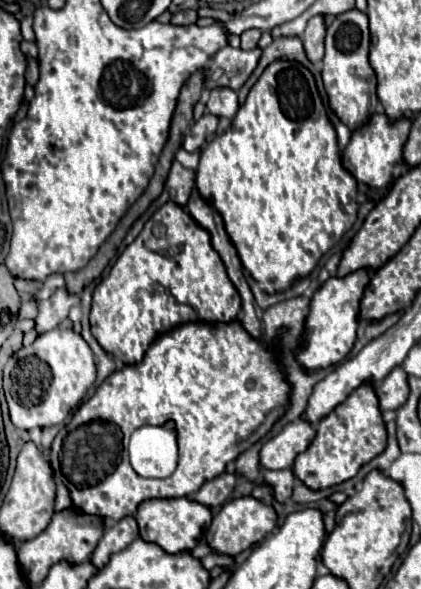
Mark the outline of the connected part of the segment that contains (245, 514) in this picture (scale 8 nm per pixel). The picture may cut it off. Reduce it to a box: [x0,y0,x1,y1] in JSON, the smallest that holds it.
[206,496,276,556]

